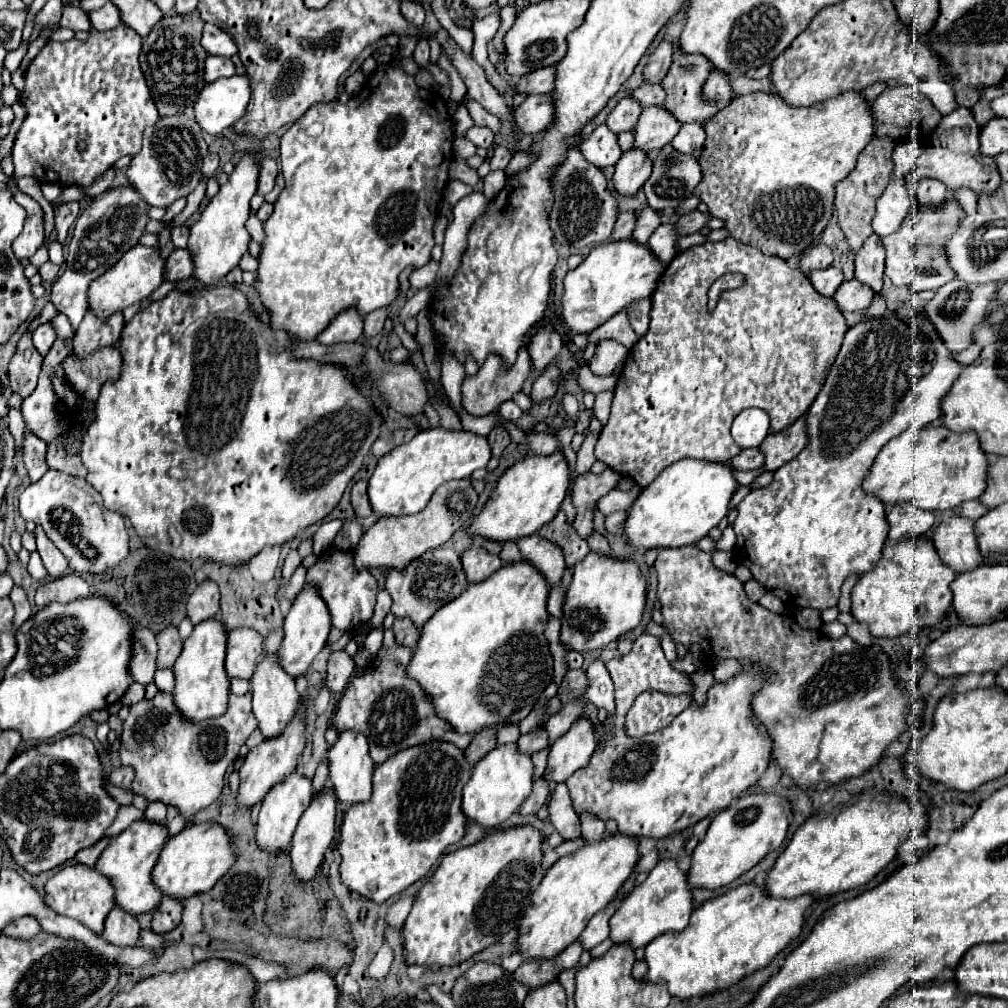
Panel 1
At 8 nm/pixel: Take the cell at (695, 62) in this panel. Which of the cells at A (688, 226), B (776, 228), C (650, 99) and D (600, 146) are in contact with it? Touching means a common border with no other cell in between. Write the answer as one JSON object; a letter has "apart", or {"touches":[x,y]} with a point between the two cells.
{"A":"apart","B":{"touches":[713,116]},"C":{"touches":[665,93]},"D":"apart"}

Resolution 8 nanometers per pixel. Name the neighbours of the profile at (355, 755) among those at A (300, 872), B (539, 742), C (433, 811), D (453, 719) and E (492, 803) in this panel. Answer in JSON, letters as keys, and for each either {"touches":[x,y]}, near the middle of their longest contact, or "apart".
{"A":{"touches":[335,796]},"B":"apart","C":{"touches":[371,792]},"D":"apart","E":"apart"}

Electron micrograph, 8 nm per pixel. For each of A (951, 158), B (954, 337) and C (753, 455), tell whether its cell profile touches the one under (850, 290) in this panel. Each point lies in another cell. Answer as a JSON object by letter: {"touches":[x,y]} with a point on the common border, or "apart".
{"A":"apart","B":"apart","C":"apart"}

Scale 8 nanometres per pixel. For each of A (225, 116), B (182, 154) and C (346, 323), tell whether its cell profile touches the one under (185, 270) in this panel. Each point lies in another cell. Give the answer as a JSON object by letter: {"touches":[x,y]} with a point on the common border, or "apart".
{"A":"apart","B":"apart","C":"apart"}

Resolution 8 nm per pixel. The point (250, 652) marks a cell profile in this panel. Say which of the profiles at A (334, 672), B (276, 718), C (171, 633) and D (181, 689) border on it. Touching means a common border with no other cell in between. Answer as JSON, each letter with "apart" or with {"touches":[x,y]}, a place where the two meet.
{"A":"apart","B":{"touches":[255,665]},"C":"apart","D":{"touches":[225,657]}}

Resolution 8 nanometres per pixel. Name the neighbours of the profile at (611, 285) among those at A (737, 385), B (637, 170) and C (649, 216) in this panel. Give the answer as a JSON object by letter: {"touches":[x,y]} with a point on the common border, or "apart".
{"A":{"touches":[657,281]},"B":"apart","C":{"touches":[637,242]}}

